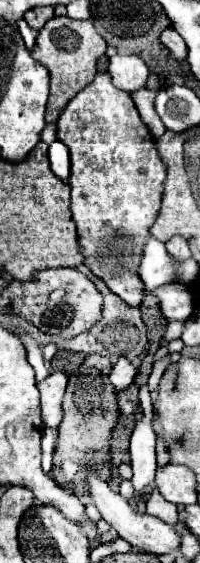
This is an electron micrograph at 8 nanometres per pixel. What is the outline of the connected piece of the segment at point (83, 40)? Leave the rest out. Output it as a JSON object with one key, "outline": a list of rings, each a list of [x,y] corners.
{"outline":[[[55,16],[49,20],[37,36],[37,44],[31,56],[49,70],[51,76],[51,94],[47,102],[45,120],[55,122],[59,112],[67,106],[67,102],[85,86],[91,84],[97,74],[97,60],[105,54],[107,44],[93,28],[91,20],[71,20],[69,16]]]}

